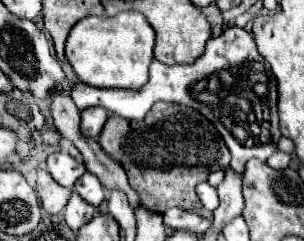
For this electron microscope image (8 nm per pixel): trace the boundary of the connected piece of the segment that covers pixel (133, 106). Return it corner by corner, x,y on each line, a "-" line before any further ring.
227,28
219,38
207,42
205,54
195,64
163,66
153,60
149,68
149,82
139,90
119,88
93,88
77,82
71,88
71,98
79,110
101,106
111,114
139,120
143,118
157,100
177,102
201,112
225,140
233,160
235,172
243,172
247,160
267,160
281,138
279,114
277,114
277,80
271,72
269,62
257,52
253,34
243,28

